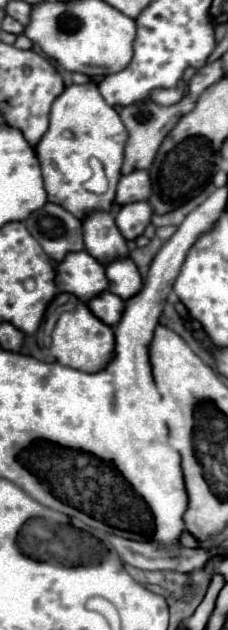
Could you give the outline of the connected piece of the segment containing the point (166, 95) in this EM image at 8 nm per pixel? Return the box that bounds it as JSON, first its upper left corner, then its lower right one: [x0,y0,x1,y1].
[151,81,185,106]

